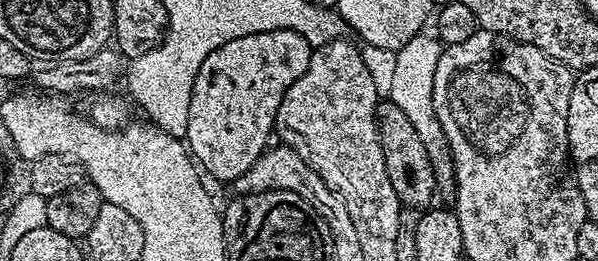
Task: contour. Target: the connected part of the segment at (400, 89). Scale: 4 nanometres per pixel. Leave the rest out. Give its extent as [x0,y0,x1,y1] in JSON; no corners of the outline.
[388,32,457,206]

